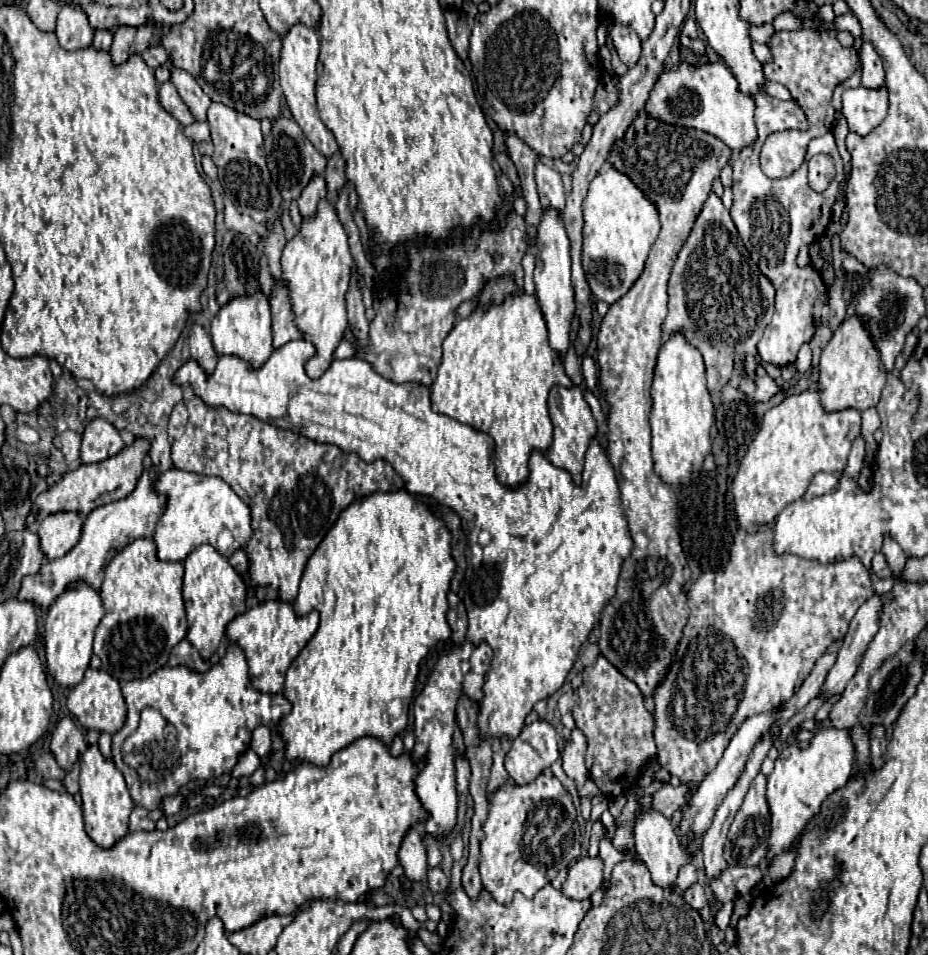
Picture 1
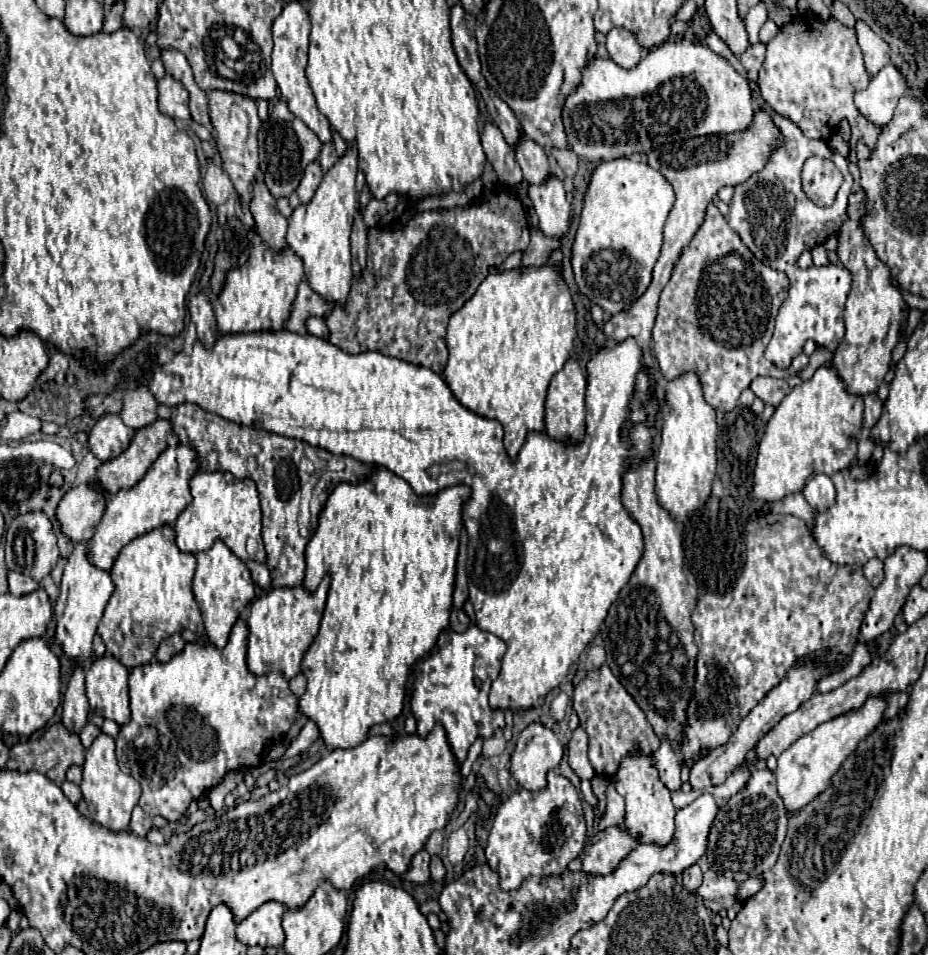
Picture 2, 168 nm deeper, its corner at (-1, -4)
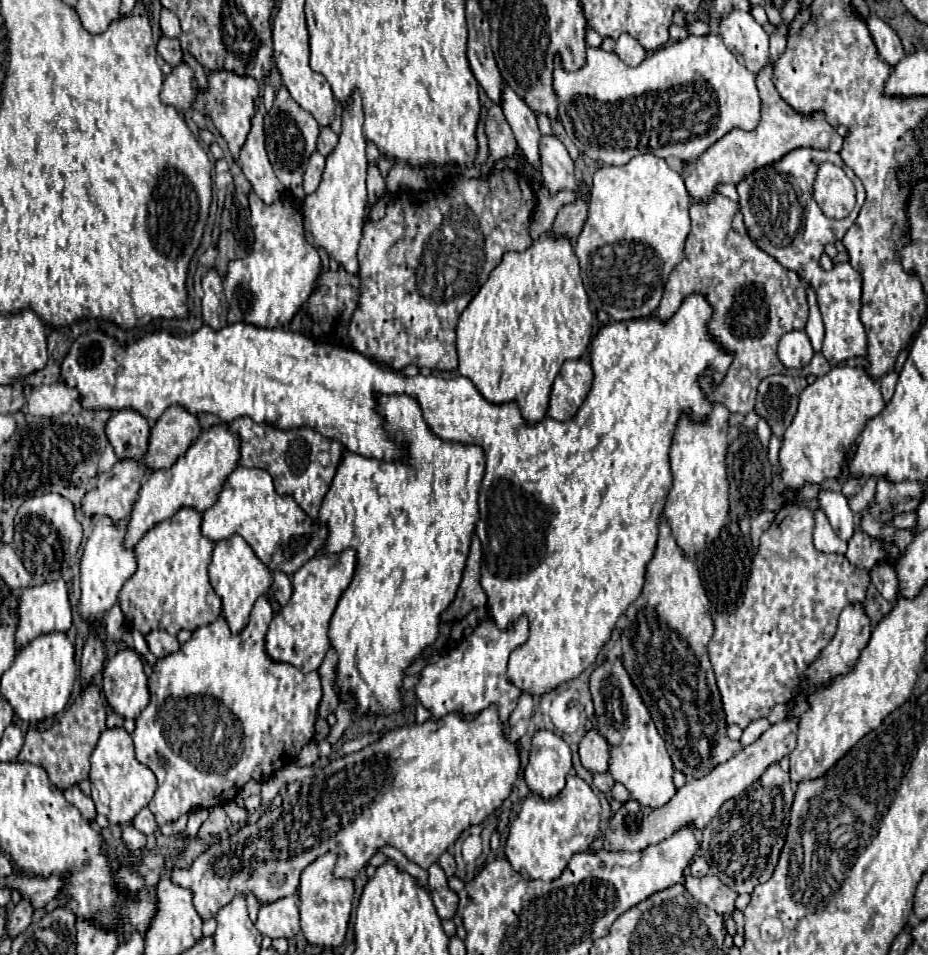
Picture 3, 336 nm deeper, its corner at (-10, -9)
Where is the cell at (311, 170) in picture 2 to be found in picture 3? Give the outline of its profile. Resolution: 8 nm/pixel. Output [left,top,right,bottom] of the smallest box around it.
[303,152,325,194]

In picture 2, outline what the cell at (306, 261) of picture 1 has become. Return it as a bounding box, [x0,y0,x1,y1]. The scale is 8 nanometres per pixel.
[286,149,358,307]

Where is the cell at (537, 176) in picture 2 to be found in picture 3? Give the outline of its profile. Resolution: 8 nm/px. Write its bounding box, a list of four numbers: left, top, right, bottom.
[501,82,541,168]

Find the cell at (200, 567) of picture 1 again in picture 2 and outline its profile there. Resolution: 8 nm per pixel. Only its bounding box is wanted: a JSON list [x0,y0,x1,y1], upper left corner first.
[192,541,256,649]

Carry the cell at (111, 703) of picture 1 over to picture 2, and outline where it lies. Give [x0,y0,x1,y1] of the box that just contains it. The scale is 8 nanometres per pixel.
[86,655,128,727]

